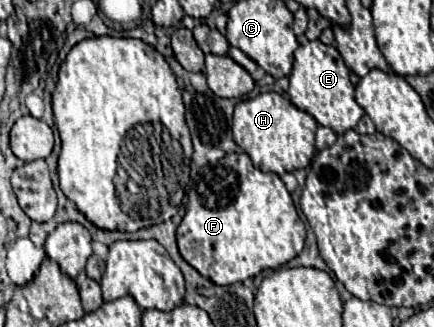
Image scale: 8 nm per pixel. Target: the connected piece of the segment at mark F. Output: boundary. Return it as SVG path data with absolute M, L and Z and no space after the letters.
M227 153L215 165L203 165L191 179L187 191L187 211L177 227L177 245L183 259L213 283L231 285L251 279L265 269L279 269L301 253L303 241L305 225L297 215L285 183L279 179L279 175L253 167L247 153Z

